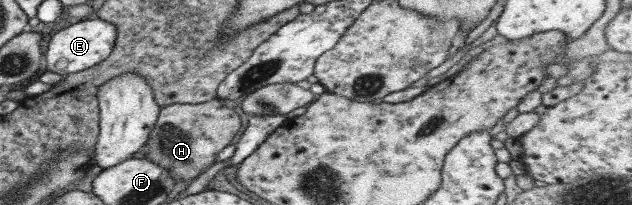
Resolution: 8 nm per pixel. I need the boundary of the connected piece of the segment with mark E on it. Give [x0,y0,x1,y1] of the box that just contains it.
[45,19,116,76]

